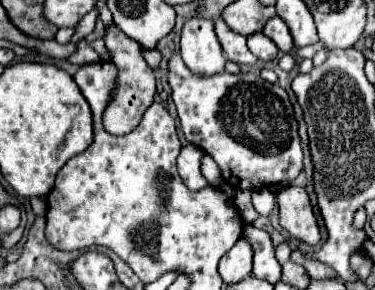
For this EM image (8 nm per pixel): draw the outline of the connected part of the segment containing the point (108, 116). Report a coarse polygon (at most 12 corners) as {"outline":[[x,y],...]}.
{"outline":[[116,24],[102,40],[118,70],[102,124],[126,134],[154,102],[144,48]]}

